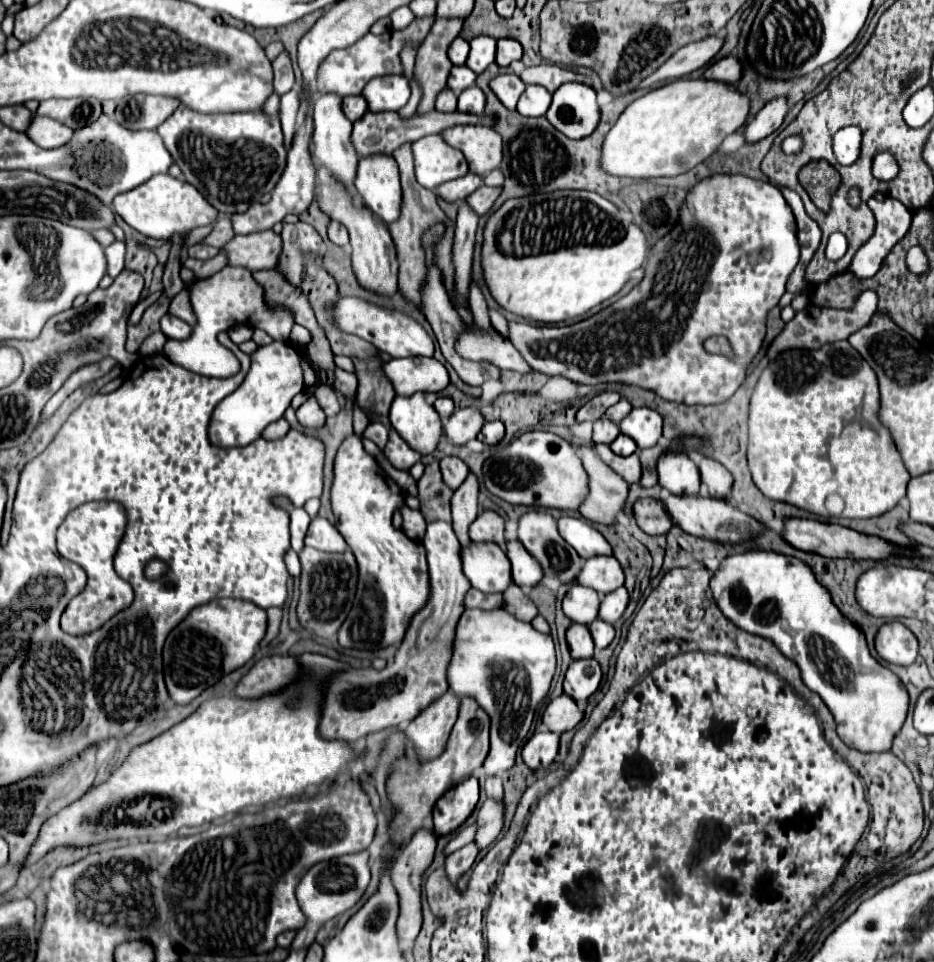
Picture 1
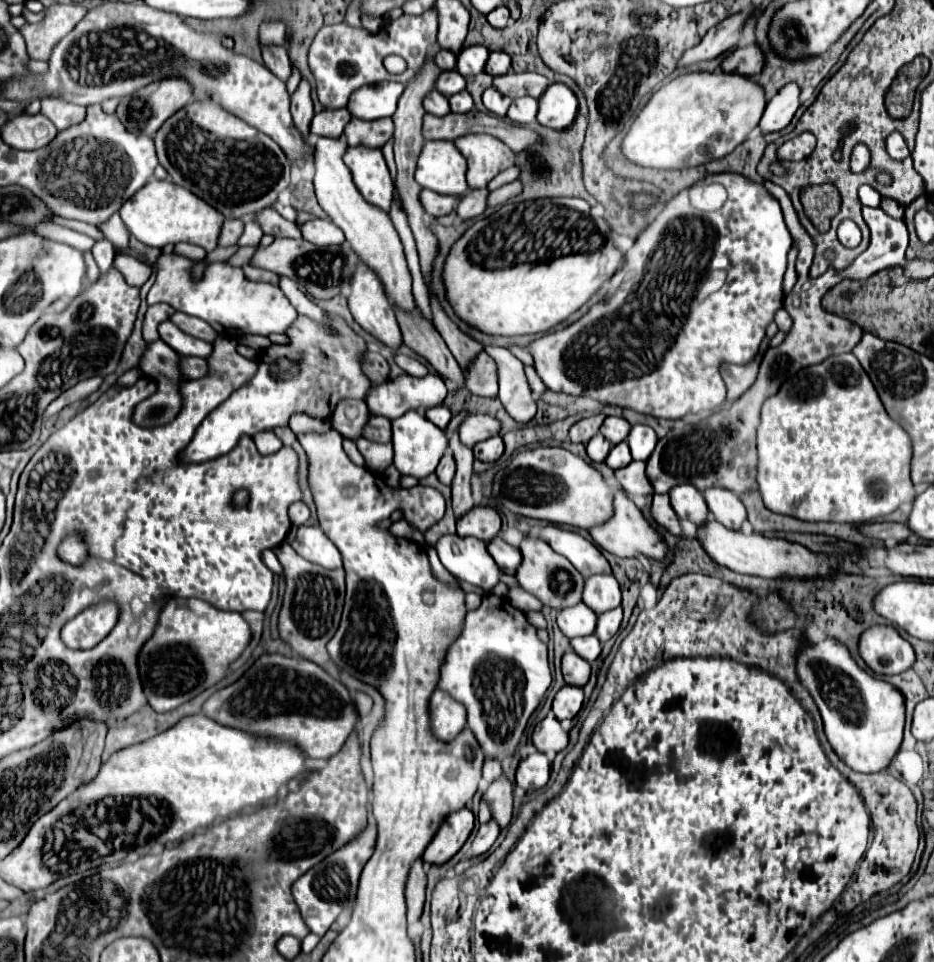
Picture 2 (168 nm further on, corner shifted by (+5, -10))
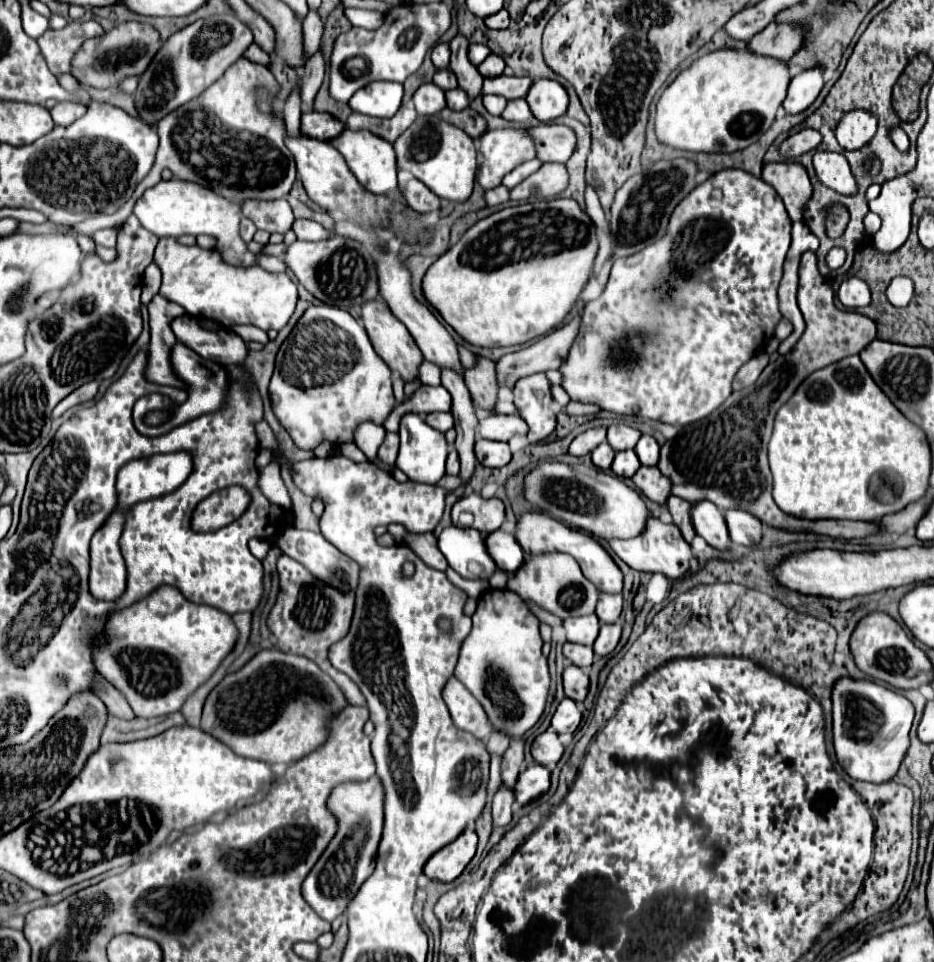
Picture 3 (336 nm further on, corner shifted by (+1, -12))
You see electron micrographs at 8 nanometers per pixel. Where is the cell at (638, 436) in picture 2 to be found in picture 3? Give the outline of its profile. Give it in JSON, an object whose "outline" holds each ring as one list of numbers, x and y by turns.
{"outline":[[641,435,635,453,641,461,641,465,657,465,659,461,659,443,651,435]]}

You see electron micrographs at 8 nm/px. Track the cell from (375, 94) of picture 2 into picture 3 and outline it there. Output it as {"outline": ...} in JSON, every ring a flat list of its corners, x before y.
{"outline":[[373,81,355,93,349,101,351,109,371,117,393,117,401,107,403,85,391,81]]}

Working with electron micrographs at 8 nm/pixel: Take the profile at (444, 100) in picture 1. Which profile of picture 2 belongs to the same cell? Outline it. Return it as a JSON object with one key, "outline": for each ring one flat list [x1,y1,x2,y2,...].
{"outline":[[433,89,425,99,423,99,423,107,427,113,431,115,447,115,449,113,449,99,445,95,441,95,437,89]]}

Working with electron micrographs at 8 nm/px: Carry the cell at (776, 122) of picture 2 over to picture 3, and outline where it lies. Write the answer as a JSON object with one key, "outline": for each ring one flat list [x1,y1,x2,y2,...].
{"outline":[[807,69,791,79,783,107,787,113,805,111,823,89,823,69]]}

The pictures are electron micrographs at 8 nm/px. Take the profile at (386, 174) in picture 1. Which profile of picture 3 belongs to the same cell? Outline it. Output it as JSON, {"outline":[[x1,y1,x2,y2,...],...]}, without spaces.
{"outline":[[343,129,341,137,335,137,335,141,329,141,347,161,349,169,355,173,359,183,375,193,375,195,395,195,397,193,397,169,395,169,395,151,389,141,383,141,381,137,375,137,375,133,367,133,367,129,351,131]]}

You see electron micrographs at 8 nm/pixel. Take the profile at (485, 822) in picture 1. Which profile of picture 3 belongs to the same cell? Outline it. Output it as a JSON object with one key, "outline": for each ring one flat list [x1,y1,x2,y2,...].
{"outline":[[515,737,509,745,509,749,503,755,503,763,501,763,501,779,505,785,509,785,513,789,519,771,521,771,521,763,523,763,523,751,525,751,525,739,523,737]]}

